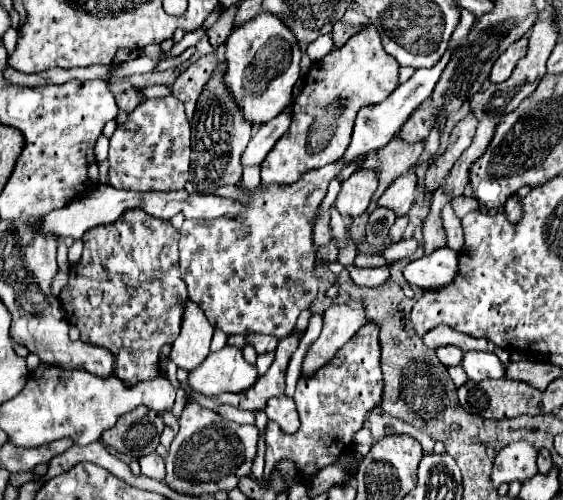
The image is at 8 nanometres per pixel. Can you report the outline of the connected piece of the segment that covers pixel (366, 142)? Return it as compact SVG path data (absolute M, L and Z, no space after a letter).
M450 42L448 50L444 52L444 56L440 58L440 62L438 62L436 66L432 66L432 68L418 68L418 70L412 74L412 78L406 80L404 84L400 84L384 102L380 102L378 106L370 106L370 108L360 110L358 116L356 116L352 142L350 142L350 146L348 146L346 154L344 154L344 158L340 158L338 162L344 162L344 166L346 166L346 164L350 164L352 160L356 160L358 156L376 152L378 148L386 146L386 144L398 134L398 130L402 128L402 122L406 122L408 116L410 116L422 102L426 102L426 100L430 98L430 94L432 94L432 90L434 90L434 86L436 86L436 82L438 82L438 78L440 78L440 74L442 74L442 70L444 70L444 66L448 64L450 56L454 54L454 48L456 48L456 46L452 46L452 42Z

